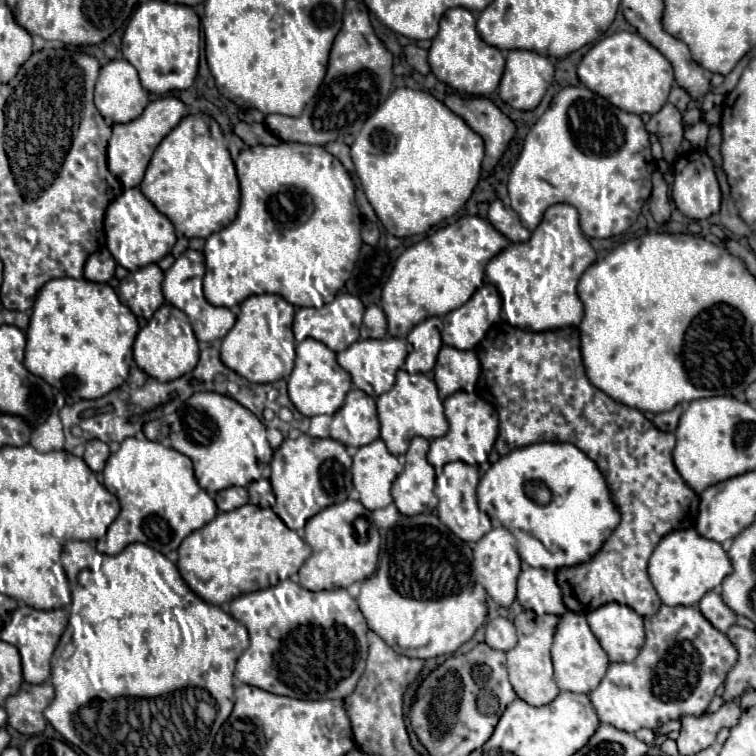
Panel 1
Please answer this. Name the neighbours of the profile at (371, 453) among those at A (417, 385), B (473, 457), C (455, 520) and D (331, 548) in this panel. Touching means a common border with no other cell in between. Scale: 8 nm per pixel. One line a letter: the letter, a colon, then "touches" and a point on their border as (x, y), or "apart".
A: touches (388, 449)
B: apart
C: apart
D: touches (364, 506)

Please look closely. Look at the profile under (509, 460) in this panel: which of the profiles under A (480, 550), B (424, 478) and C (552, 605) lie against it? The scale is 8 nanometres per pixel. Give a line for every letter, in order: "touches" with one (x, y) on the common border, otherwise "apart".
A: touches (516, 541)
B: apart
C: touches (539, 567)

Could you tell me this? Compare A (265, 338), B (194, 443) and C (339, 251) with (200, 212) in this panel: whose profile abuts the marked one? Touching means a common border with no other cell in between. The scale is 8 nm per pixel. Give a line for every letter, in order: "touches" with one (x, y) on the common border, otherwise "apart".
A: apart
B: apart
C: touches (238, 205)

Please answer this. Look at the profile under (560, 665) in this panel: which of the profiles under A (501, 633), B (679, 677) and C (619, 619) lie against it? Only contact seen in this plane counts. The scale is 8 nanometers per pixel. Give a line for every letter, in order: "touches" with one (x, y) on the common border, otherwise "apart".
A: apart
B: touches (601, 679)
C: touches (597, 639)

